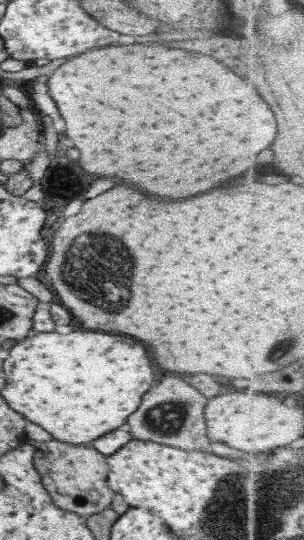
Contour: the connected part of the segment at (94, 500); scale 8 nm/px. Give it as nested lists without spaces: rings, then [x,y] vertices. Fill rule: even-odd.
[[[54,439],[44,442],[34,450],[33,467],[56,508],[86,518],[110,507],[113,492],[106,481],[109,472],[106,457],[90,444],[64,444]]]

